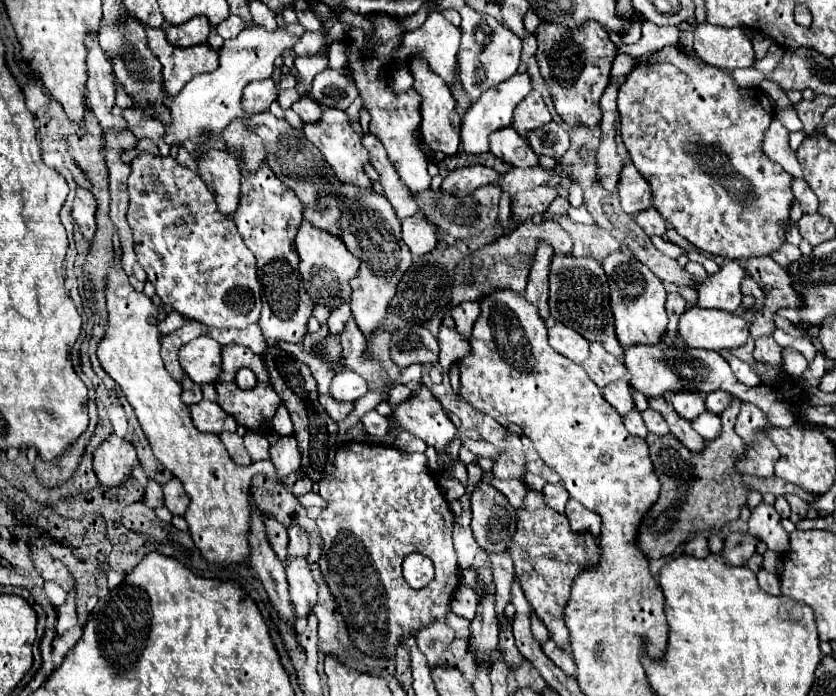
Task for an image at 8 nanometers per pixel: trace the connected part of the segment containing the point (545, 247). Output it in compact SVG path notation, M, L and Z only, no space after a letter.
M540 242L536 250L536 258L528 276L528 284L524 290L524 298L534 304L542 316L542 320L550 318L548 312L548 272L550 272L550 260L552 260L554 250L550 244Z

